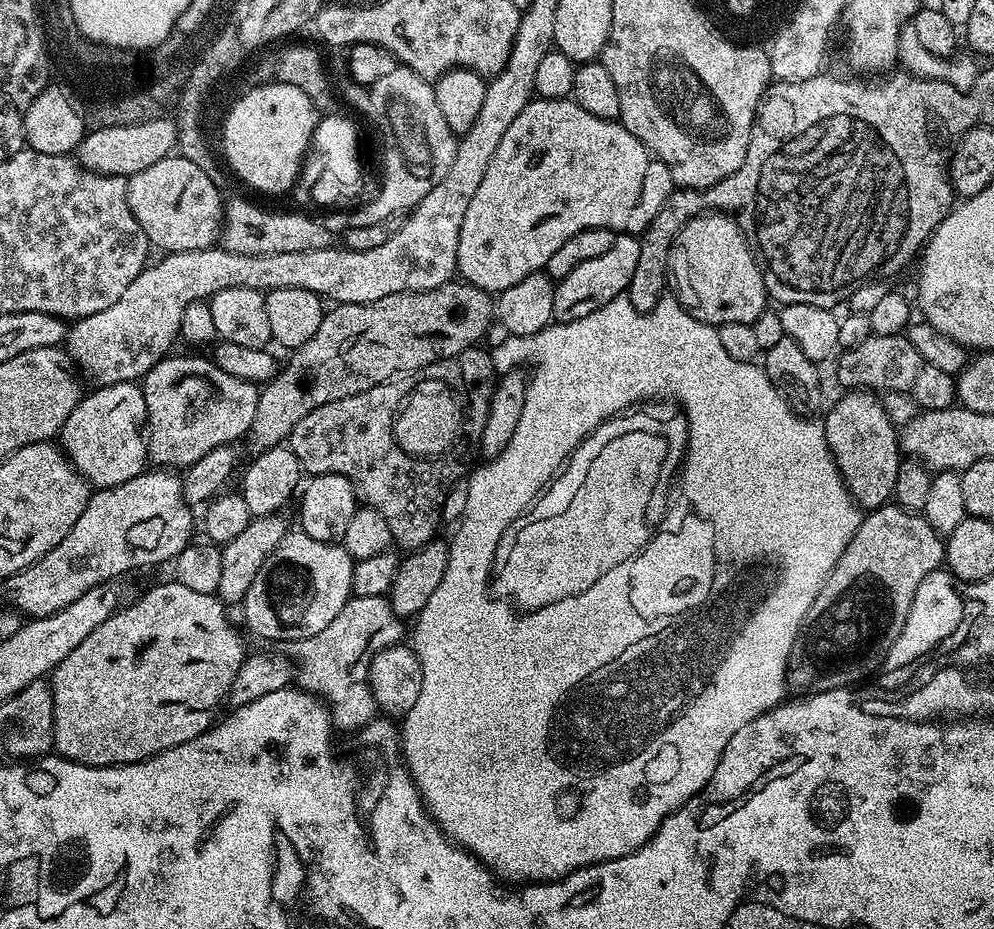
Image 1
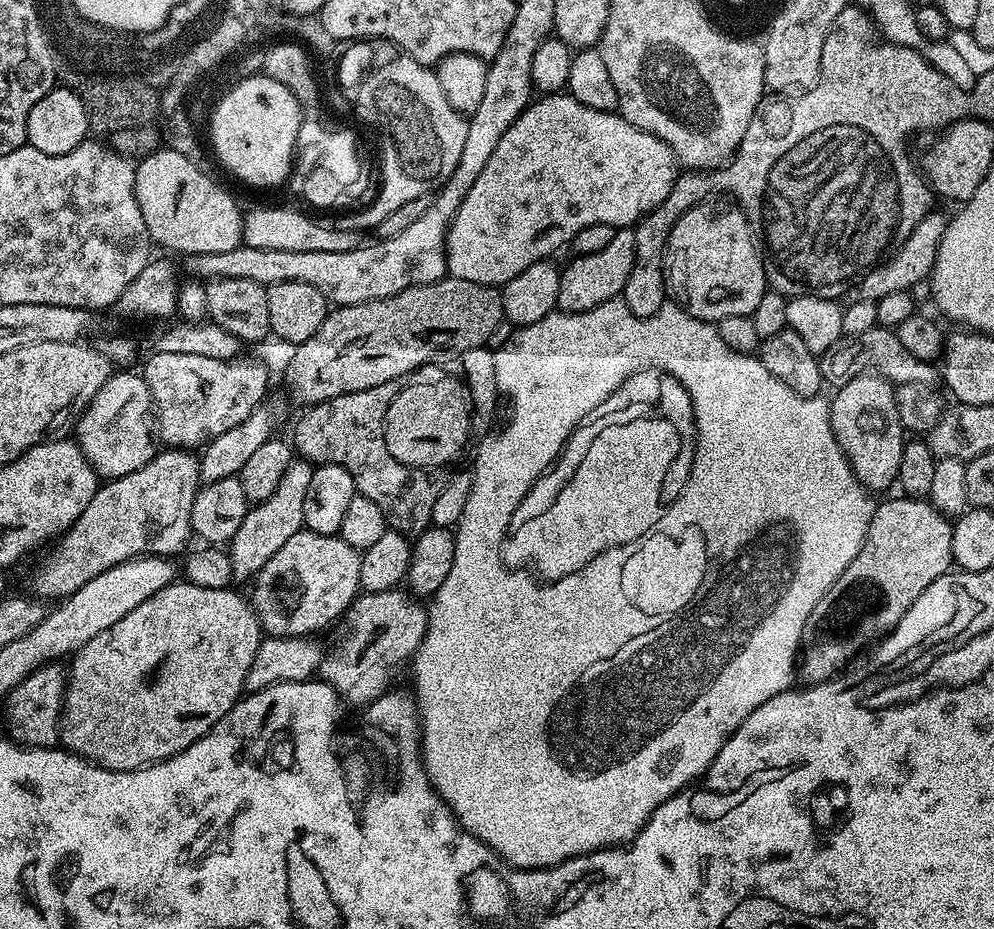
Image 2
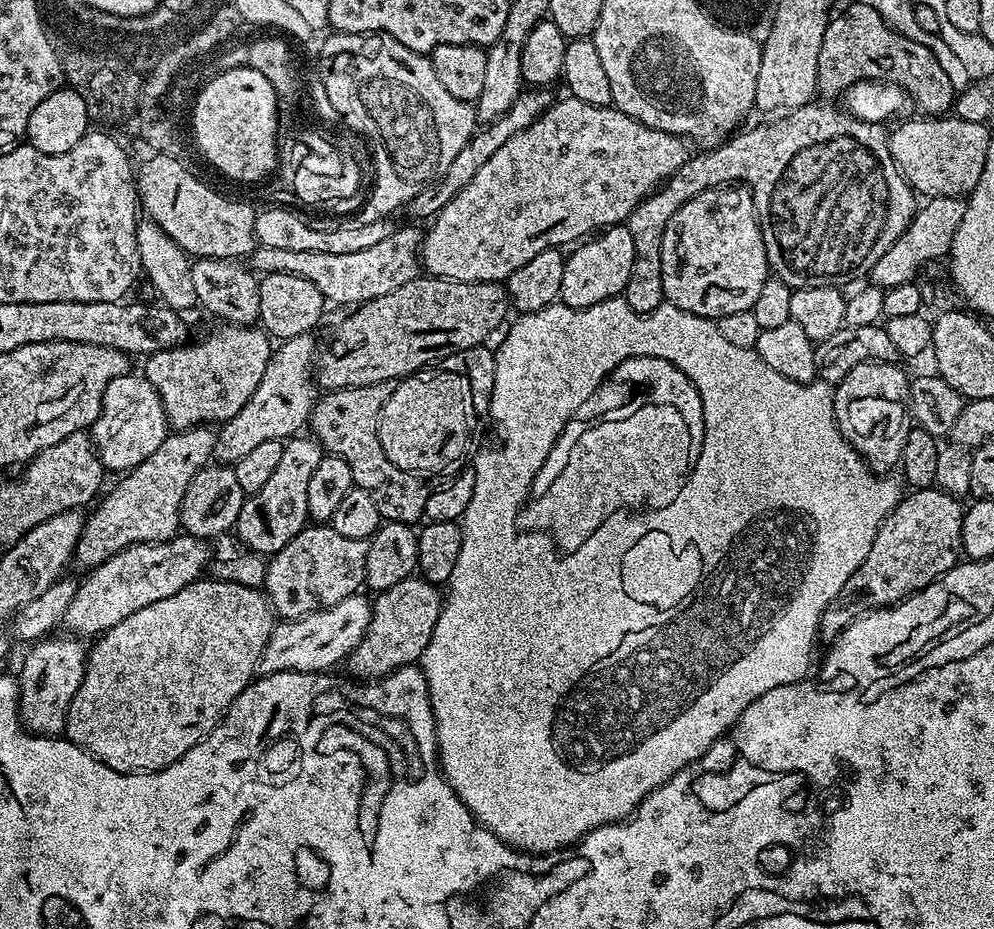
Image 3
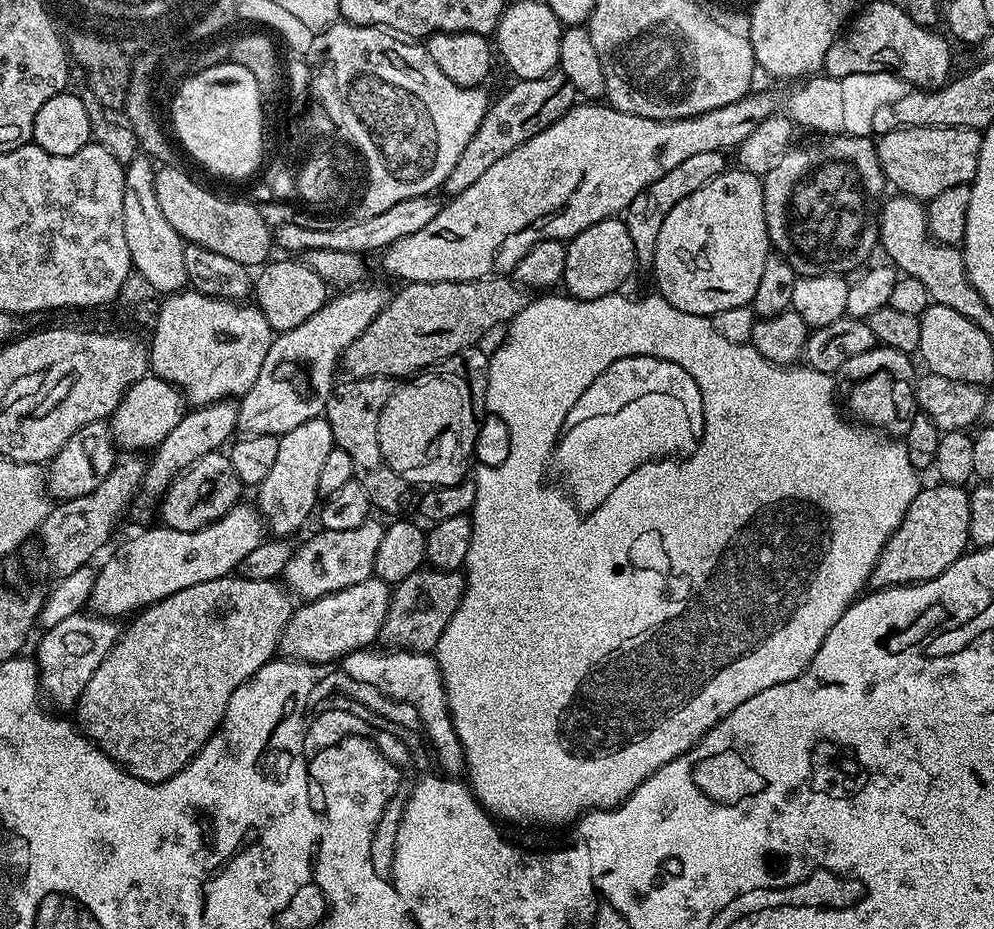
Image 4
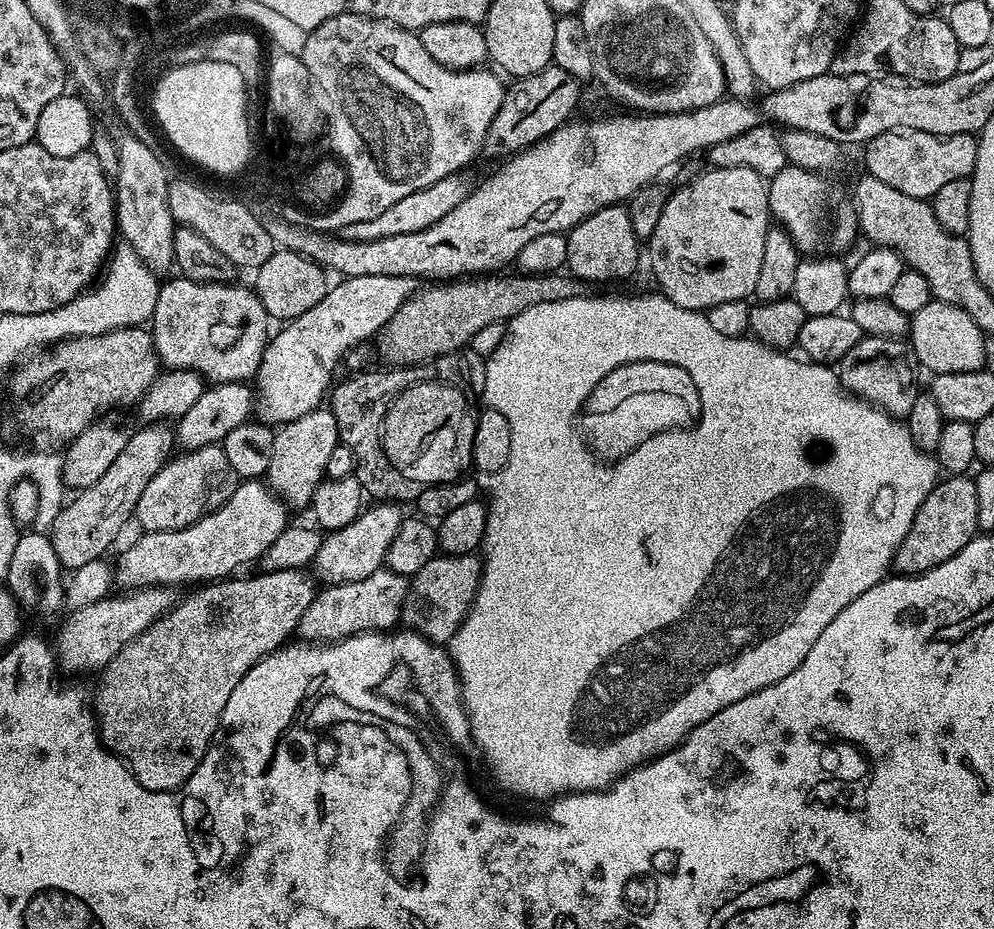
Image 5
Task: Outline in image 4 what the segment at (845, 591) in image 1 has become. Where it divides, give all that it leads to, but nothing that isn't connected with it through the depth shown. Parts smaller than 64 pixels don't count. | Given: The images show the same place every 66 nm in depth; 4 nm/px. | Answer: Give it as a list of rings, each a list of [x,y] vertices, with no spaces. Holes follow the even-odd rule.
[[[936,482],[933,488],[921,487],[914,502],[910,502],[904,521],[894,530],[872,568],[870,584],[873,589],[898,588],[932,580],[969,551],[970,495],[964,491],[961,485],[943,482]]]

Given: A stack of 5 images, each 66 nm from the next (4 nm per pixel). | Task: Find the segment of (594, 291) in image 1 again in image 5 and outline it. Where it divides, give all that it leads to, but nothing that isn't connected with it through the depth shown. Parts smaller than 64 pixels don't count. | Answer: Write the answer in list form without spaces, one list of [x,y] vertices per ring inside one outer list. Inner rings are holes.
[[[611,204],[598,210],[590,218],[574,226],[567,233],[567,238],[567,271],[588,286],[624,280],[635,270],[636,263],[642,260],[642,240],[634,234],[627,207],[619,204]]]

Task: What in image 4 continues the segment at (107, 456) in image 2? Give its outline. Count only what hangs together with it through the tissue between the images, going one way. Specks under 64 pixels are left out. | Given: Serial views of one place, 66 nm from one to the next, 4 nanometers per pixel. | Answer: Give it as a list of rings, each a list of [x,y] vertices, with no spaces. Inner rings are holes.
[[[151,374],[143,376],[128,387],[124,397],[112,411],[110,427],[113,445],[120,450],[125,448],[123,451],[128,454],[143,453],[143,448],[155,450],[160,447],[166,434],[170,434],[170,430],[178,426],[185,411],[185,401],[175,386]]]

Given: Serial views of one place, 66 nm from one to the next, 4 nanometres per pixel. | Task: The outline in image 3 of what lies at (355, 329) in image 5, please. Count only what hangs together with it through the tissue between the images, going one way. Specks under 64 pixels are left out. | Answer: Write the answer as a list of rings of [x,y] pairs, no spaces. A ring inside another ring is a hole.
[[[311,335],[299,336],[283,341],[273,351],[266,374],[258,382],[258,390],[250,394],[250,402],[234,414],[234,418],[223,421],[216,432],[213,457],[225,466],[234,466],[249,450],[262,442],[271,440],[287,441],[309,423],[312,408],[318,399],[318,384],[314,379],[314,365],[318,360],[318,344]]]

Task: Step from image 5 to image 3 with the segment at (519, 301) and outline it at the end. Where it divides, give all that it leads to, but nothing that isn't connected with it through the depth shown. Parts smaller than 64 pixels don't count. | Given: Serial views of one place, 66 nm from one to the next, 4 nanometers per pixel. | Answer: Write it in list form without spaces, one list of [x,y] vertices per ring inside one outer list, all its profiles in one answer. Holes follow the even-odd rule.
[[[421,274],[406,282],[406,286],[398,286],[398,290],[368,300],[349,312],[352,313],[337,326],[332,341],[325,348],[323,345],[319,353],[318,384],[321,389],[353,388],[387,380],[399,381],[413,372],[435,365],[432,364],[435,360],[444,360],[447,356],[459,357],[466,350],[484,344],[489,334],[509,319],[510,301],[507,287],[495,280],[462,282]]]

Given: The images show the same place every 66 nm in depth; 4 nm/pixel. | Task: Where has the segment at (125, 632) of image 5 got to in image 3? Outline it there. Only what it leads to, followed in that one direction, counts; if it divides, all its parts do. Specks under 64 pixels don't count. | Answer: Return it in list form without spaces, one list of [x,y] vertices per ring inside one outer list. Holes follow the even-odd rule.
[[[72,634],[56,635],[35,641],[18,671],[20,722],[24,725],[24,731],[31,732],[33,736],[56,738],[63,733],[70,702],[74,694],[78,694],[78,686],[82,686],[84,667],[88,664],[90,648],[83,639]]]

